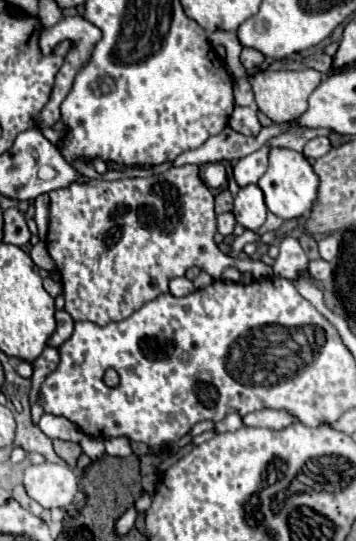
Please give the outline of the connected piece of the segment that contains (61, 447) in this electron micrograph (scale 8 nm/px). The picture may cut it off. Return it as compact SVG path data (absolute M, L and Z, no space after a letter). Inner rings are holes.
M54 440L54 450L56 450L56 454L58 454L62 460L66 460L72 468L76 466L78 456L82 454L80 444L76 444L76 442L66 442L66 440Z

